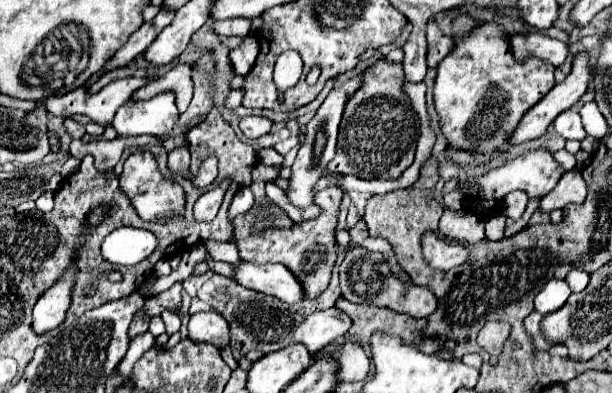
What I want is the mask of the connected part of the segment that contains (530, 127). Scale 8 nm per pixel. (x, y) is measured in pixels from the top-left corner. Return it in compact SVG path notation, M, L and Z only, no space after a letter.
M581 53L573 61L573 69L569 77L565 77L563 83L557 83L545 95L545 99L541 99L537 105L533 105L525 113L517 129L511 133L509 143L519 145L541 137L559 113L563 113L565 109L571 109L581 99L581 95L587 91L589 79L591 79L591 65L587 63L587 55Z

